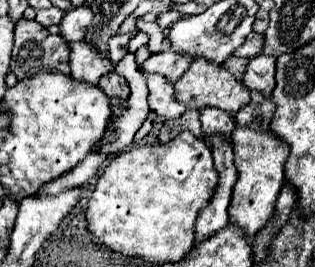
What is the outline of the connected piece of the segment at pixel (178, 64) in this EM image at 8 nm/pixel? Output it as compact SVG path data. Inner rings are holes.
M166 50L166 52L160 52L160 54L152 54L142 64L140 70L164 74L170 82L176 82L188 70L188 66L192 64L192 60L194 58L190 54L176 54L174 50Z

